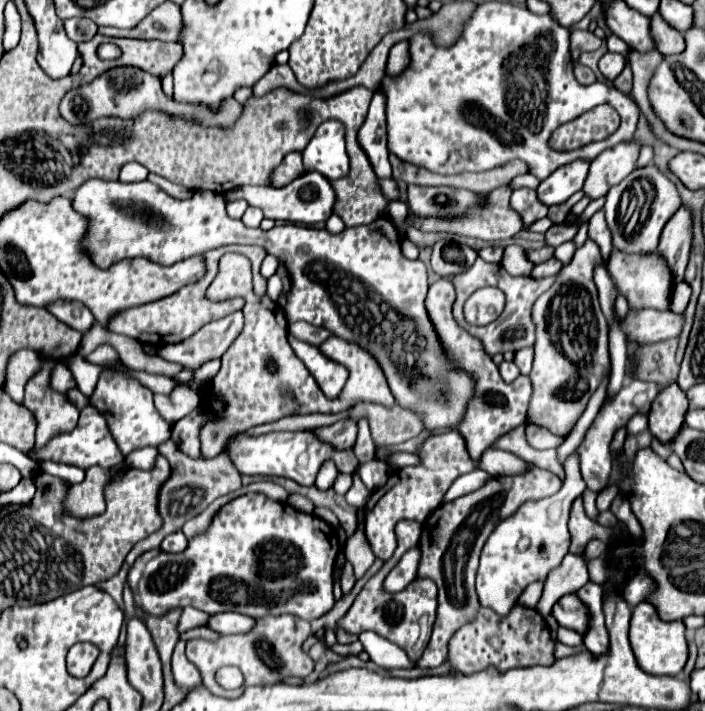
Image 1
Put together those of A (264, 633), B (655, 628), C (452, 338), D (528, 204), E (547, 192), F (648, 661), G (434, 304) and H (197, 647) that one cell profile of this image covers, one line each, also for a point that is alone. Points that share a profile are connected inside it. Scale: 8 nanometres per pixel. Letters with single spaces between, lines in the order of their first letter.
A H
B F
C G
D
E

